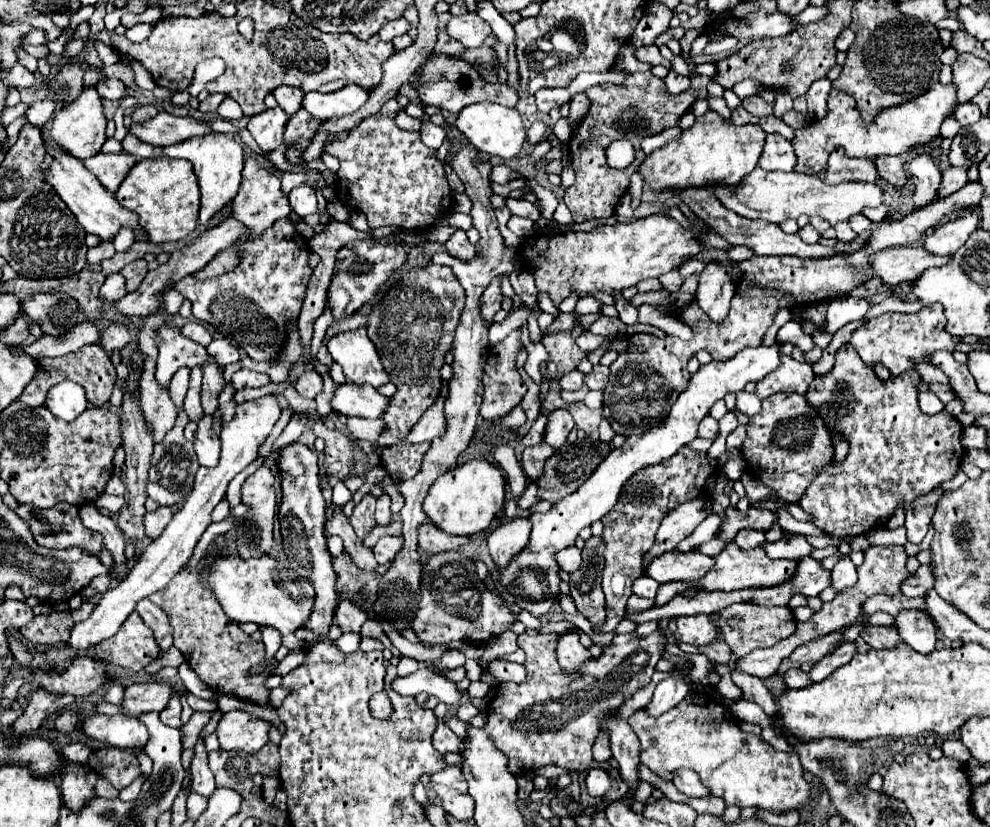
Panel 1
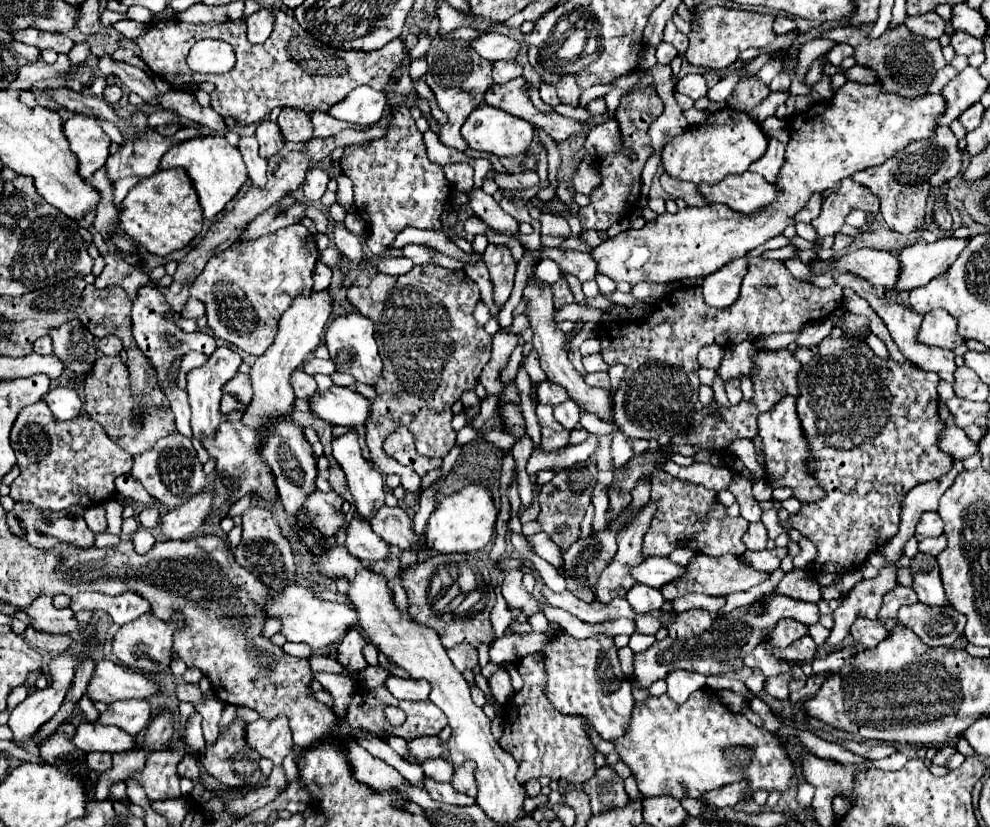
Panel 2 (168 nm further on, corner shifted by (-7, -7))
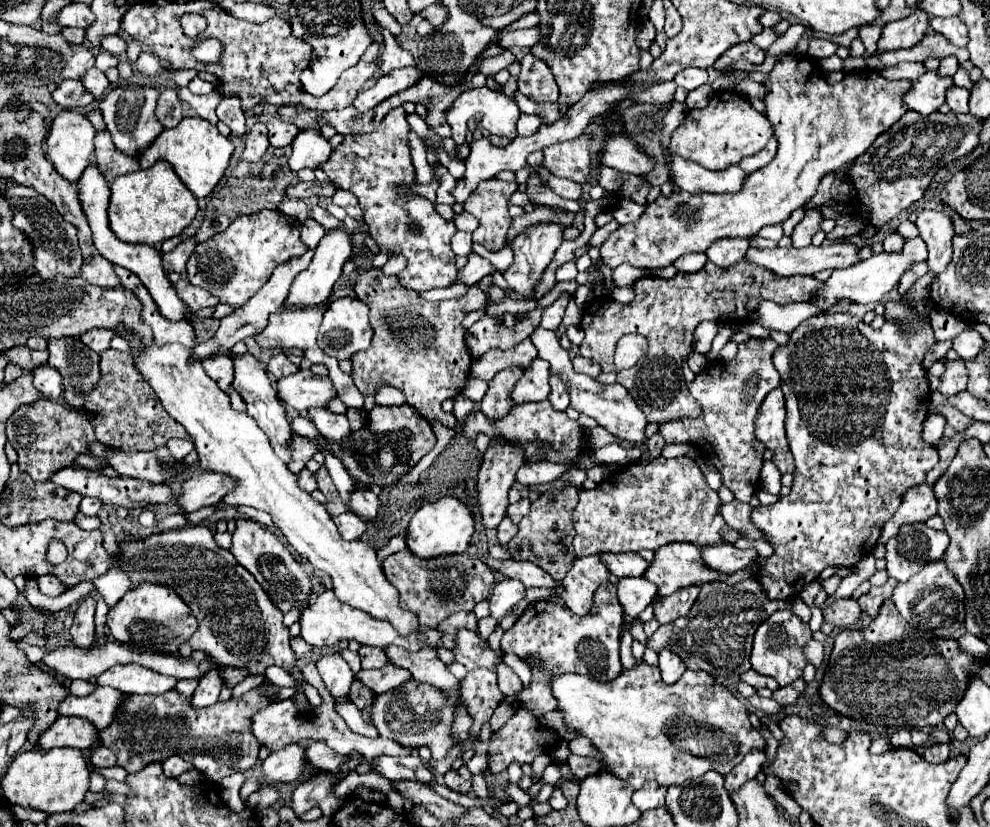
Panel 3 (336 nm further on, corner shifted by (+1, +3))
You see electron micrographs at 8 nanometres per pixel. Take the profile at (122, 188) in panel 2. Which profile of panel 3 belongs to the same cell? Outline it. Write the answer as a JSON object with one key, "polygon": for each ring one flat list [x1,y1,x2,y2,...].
{"polygon":[[186,116,172,130,164,130,148,146,148,150,140,158,140,168,150,168,154,166,156,160,165,159,172,164,176,174,190,188,190,192,194,192,196,198,206,198,212,192,212,188,220,182,224,170,228,168,232,152,234,152,234,144,226,136,222,136,216,126,212,126,204,118]]}

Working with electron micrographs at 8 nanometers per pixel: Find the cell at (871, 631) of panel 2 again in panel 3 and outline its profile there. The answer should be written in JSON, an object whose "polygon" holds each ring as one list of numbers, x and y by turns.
{"polygon":[[840,598,830,606,826,606,822,614,824,614,824,620,828,620,838,628,850,628,862,616,860,606,854,598]]}

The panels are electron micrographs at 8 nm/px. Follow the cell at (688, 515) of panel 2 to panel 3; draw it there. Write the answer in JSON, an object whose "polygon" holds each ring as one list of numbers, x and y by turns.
{"polygon":[[654,458,646,466,628,464,618,472,612,472,604,478,594,490,580,490,580,502,572,512,572,522,576,530,574,550,576,556,590,556,600,552,638,552,642,548,656,550,670,542,690,542,696,546,722,542,718,532,726,524,720,514,720,498,716,490,712,490,698,464,692,458]]}

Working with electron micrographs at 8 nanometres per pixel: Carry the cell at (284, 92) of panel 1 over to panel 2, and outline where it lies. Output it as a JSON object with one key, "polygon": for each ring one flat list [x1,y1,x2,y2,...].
{"polygon":[[284,108,278,116,278,126,286,138,286,142,306,142,312,138,312,122,304,110]]}

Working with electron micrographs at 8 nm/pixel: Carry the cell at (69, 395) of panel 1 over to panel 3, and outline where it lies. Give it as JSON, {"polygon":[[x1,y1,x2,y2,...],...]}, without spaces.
{"polygon":[[42,364,32,370,32,384,42,392,48,400,58,400,62,394,62,376,50,364]]}

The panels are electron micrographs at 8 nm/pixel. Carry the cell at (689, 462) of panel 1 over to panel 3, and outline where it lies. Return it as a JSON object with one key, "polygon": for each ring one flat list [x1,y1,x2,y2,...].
{"polygon":[[598,554,596,556,586,556,578,558,576,564,572,566,572,572,562,580,562,584,554,590,544,590,544,588,528,588,526,590,526,600,548,600,550,596,560,596,566,606,576,612,576,614,588,614,592,606,592,592,596,592,596,584,600,580,608,580,610,572,600,564]]}

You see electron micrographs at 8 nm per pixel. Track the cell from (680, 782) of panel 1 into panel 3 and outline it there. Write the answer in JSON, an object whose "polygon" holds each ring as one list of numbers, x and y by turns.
{"polygon":[[764,750,748,752,748,756,744,756,744,760,726,776,726,788,736,790,744,782,756,778,756,774,762,770,764,762,766,762,766,752]]}

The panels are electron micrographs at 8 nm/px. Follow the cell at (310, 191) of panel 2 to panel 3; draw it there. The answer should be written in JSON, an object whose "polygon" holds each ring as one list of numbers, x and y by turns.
{"polygon":[[304,128,292,142,292,156,288,158,288,166,292,172,298,172,302,168,318,168,318,162,326,162,332,146,330,142,318,134,314,128]]}

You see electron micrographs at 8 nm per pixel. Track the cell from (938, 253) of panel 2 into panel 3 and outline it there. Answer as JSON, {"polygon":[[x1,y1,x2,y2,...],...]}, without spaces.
{"polygon":[[912,238,912,240,906,240,904,244,904,250,898,252,898,254,878,254,878,256,872,256,864,262,858,262,850,268,844,268,844,270,834,270,832,276,824,282,824,286,820,290,816,290,812,294,812,298,808,300,810,304,814,304,818,310,826,312,830,310,832,306,836,306,838,300,852,300,856,304,872,304,872,302,880,302,884,300,890,290,898,284,900,276,906,272,906,268,910,268,914,262,922,262,928,258,928,250,926,250,926,244,924,240,920,238]]}

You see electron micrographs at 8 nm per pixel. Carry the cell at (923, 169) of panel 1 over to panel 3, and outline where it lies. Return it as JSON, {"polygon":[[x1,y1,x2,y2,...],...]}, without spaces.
{"polygon":[[925,209,918,214,916,226,920,230,920,238,928,246,928,266,934,272,934,278,946,270,952,258,952,238,954,228,946,214]]}

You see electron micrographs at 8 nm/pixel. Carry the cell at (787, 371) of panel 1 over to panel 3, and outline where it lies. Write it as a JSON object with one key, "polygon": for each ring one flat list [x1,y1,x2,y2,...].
{"polygon":[[750,338,738,344,738,354,730,362,710,362,688,384,690,394,702,404,702,414,696,420,674,420,660,426,666,444,694,444,700,456,714,464,722,474,722,484,728,486,736,500,750,502,758,490,762,454,756,452,752,442,754,418,764,396,780,386,780,374,772,364,772,352,778,344,772,338]]}

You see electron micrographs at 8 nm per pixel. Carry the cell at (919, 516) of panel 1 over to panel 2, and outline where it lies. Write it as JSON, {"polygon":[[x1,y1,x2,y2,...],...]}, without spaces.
{"polygon":[[924,512,924,514,920,516,920,520,918,520,914,538,916,538,918,542,922,542,922,540,926,540,926,538,936,538,936,536,942,534,942,530,944,530,944,522,942,522,942,518,938,516,938,512]]}

